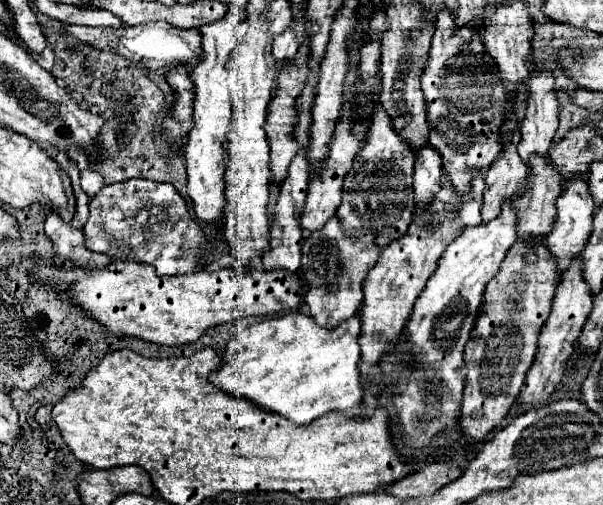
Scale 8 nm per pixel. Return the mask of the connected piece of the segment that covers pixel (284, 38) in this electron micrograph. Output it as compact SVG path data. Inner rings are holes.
M285 30L285 32L277 34L273 40L273 56L277 60L291 60L297 54L297 48L299 48L299 42L297 42L293 30Z

